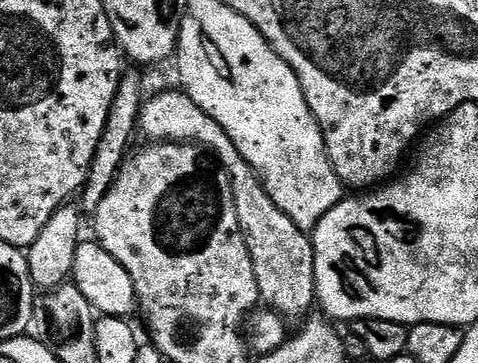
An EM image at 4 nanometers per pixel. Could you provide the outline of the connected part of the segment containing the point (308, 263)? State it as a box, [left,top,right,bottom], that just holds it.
[140,90,317,320]

